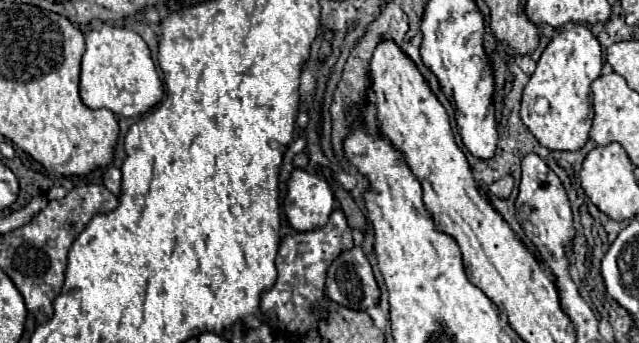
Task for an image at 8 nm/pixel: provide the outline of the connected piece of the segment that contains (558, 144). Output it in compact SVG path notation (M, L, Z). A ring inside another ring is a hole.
M571 25L571 27L573 29L563 29L559 33L559 37L549 41L541 59L537 61L535 73L531 75L529 83L523 89L523 99L521 99L521 121L529 127L529 131L535 135L535 139L551 151L579 151L587 143L591 123L593 123L591 83L601 75L601 67L603 67L601 45L599 45L597 37L585 25ZM539 97L545 97L549 101L549 115L545 115L543 119L539 119L539 115L533 111L533 103Z

